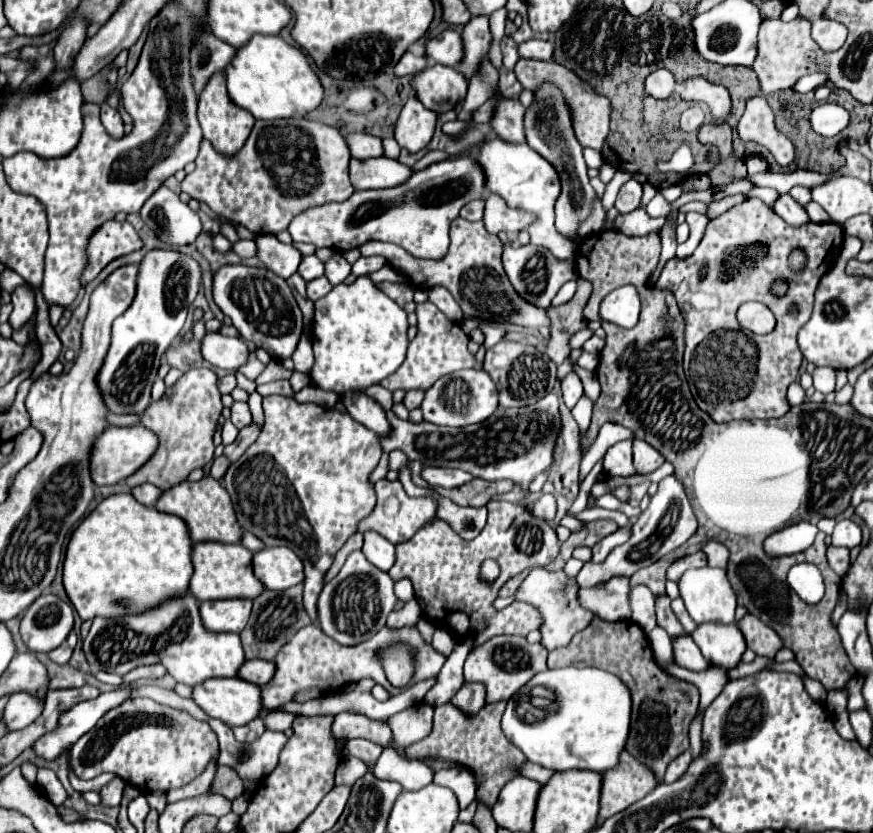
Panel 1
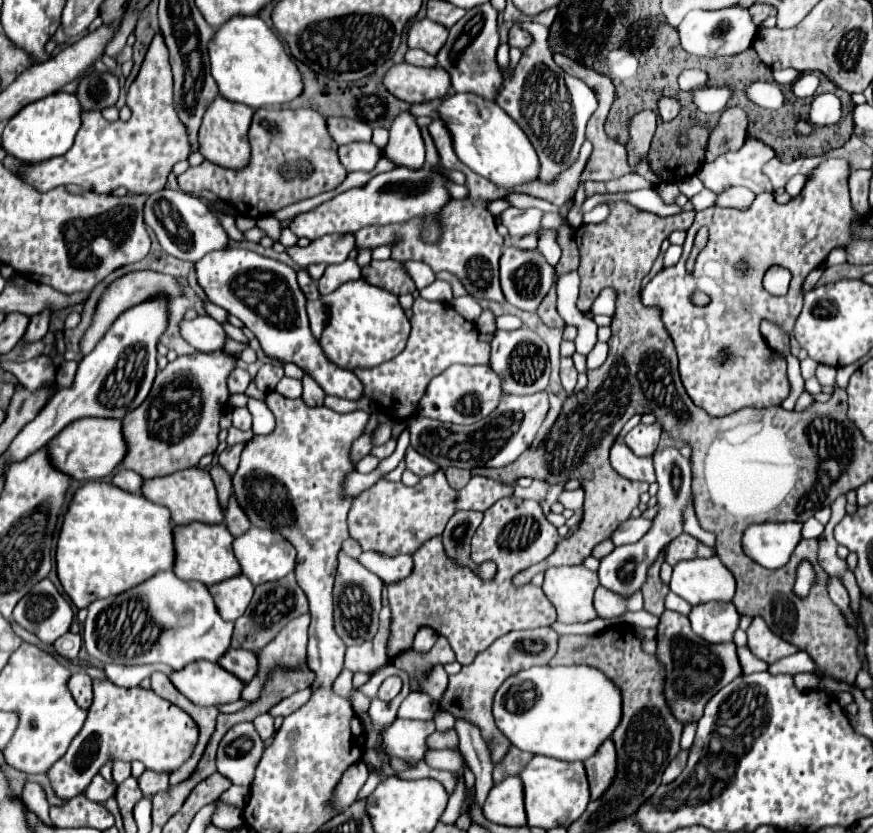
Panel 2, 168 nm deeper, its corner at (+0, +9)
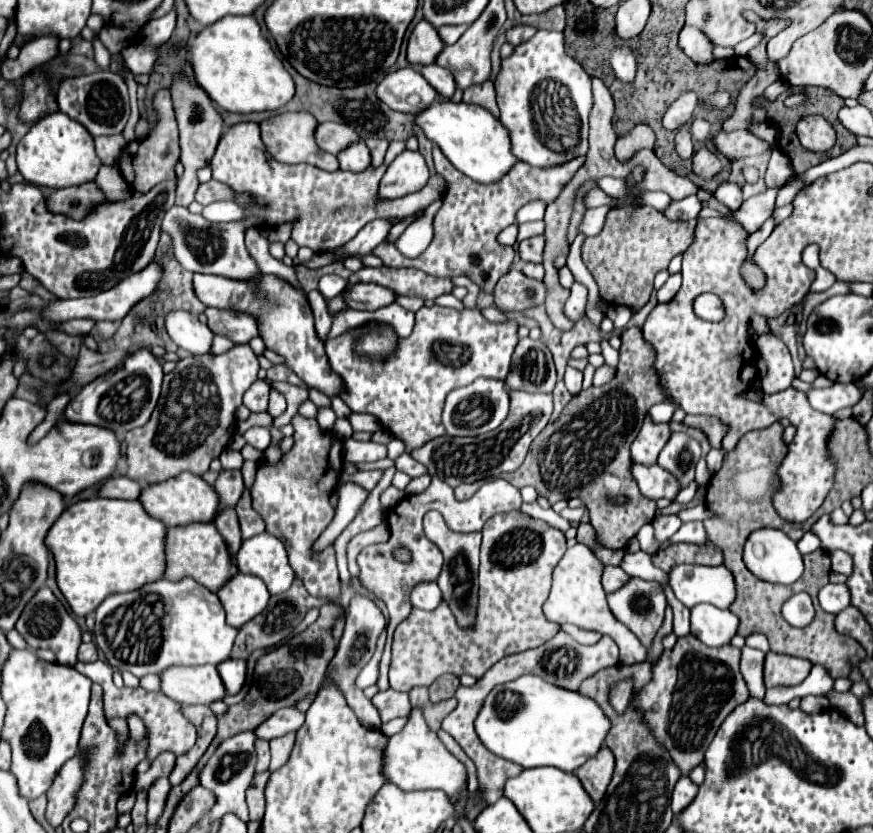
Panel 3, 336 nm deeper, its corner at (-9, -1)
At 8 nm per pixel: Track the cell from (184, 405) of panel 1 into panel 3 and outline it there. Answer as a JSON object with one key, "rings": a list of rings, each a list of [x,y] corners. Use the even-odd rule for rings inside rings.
{"rings":[[[240,344],[226,354],[214,356],[188,356],[176,364],[176,368],[164,376],[162,394],[158,400],[158,406],[152,412],[152,418],[148,424],[134,428],[126,434],[126,476],[140,482],[140,484],[160,484],[168,478],[174,478],[182,472],[192,472],[196,476],[202,476],[214,458],[218,458],[232,438],[232,428],[236,428],[236,408],[242,404],[242,394],[250,384],[258,378],[258,358],[252,352],[248,344]]]}

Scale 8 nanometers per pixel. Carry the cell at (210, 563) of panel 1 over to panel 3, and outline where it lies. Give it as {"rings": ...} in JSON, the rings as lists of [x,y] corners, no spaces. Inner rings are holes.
{"rings":[[[190,524],[186,528],[168,528],[166,536],[166,578],[182,580],[194,578],[198,584],[206,586],[212,592],[218,592],[230,576],[238,574],[238,566],[234,564],[234,556],[228,550],[226,540],[220,536],[216,526],[210,524]]]}

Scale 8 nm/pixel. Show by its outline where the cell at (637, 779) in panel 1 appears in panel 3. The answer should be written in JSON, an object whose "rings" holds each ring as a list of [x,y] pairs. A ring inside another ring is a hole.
{"rings":[[[602,748],[602,752],[598,752],[598,756],[594,756],[594,760],[588,760],[582,768],[578,768],[574,774],[580,776],[586,792],[590,794],[590,798],[594,802],[600,802],[602,796],[606,794],[606,788],[612,780],[614,774],[614,754],[610,752],[610,748]]]}

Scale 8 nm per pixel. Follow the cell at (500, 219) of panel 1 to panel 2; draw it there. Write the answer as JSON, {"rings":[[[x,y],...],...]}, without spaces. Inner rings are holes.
{"rings":[[[507,208],[501,218],[503,218],[503,226],[509,230],[509,236],[515,238],[523,238],[527,234],[533,234],[539,230],[539,222],[541,222],[543,212],[537,208],[527,208],[527,210],[519,210],[519,208]]]}

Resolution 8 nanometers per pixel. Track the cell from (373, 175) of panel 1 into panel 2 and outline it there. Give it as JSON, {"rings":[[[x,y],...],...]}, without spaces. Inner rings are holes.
{"rings":[[[353,142],[339,146],[339,160],[347,172],[365,170],[371,172],[379,162],[379,148],[371,142]]]}

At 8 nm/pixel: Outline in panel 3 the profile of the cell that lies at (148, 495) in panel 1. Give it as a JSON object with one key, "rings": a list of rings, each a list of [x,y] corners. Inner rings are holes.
{"rings":[[[114,476],[106,480],[98,492],[102,498],[124,498],[124,500],[138,500],[142,486],[126,476]]]}

